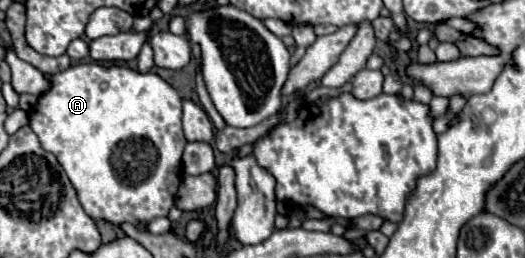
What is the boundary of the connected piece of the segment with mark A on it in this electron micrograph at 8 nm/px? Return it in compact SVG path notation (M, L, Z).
M79 63L73 65L57 75L51 77L51 89L39 97L37 105L33 107L33 111L29 113L29 127L35 131L35 135L39 137L39 143L45 151L53 153L57 157L57 161L63 165L67 177L71 179L71 183L77 189L79 201L83 205L83 209L87 211L87 215L91 215L95 221L97 219L105 219L113 225L121 225L123 221L133 223L139 231L145 231L145 225L155 219L155 217L165 217L169 213L169 209L173 207L173 191L177 191L177 183L181 181L181 153L185 147L185 137L181 131L181 97L179 93L167 83L163 81L157 73L147 71L135 71L123 65L101 65L101 63Z

